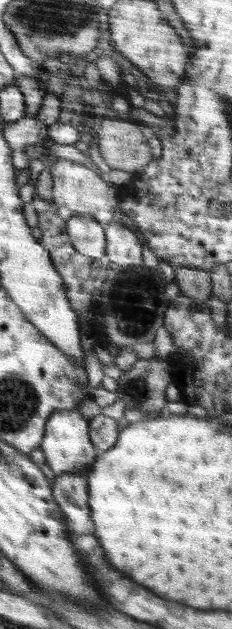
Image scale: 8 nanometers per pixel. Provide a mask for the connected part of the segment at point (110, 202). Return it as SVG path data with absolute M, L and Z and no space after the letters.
M65 158L53 161L53 206L65 214L91 215L101 226L114 220L113 208L118 204L120 188L103 181L93 165L81 164Z

